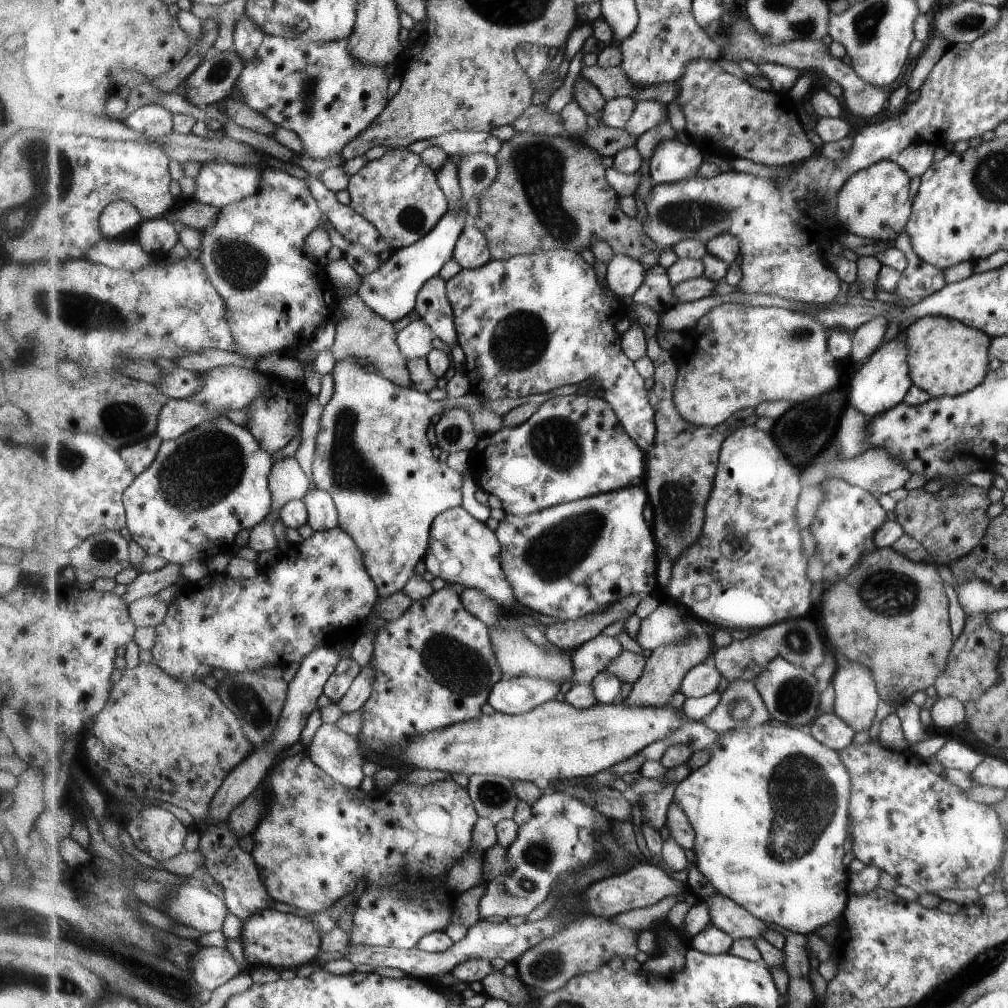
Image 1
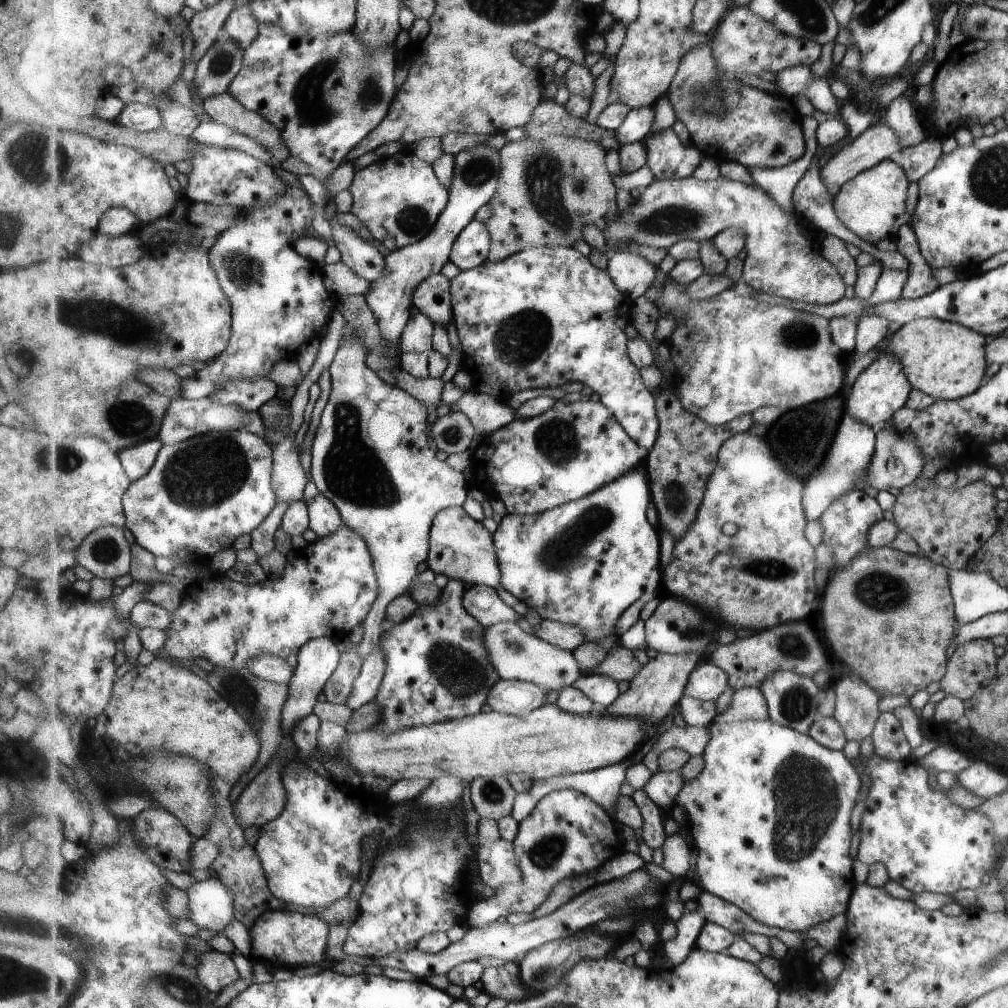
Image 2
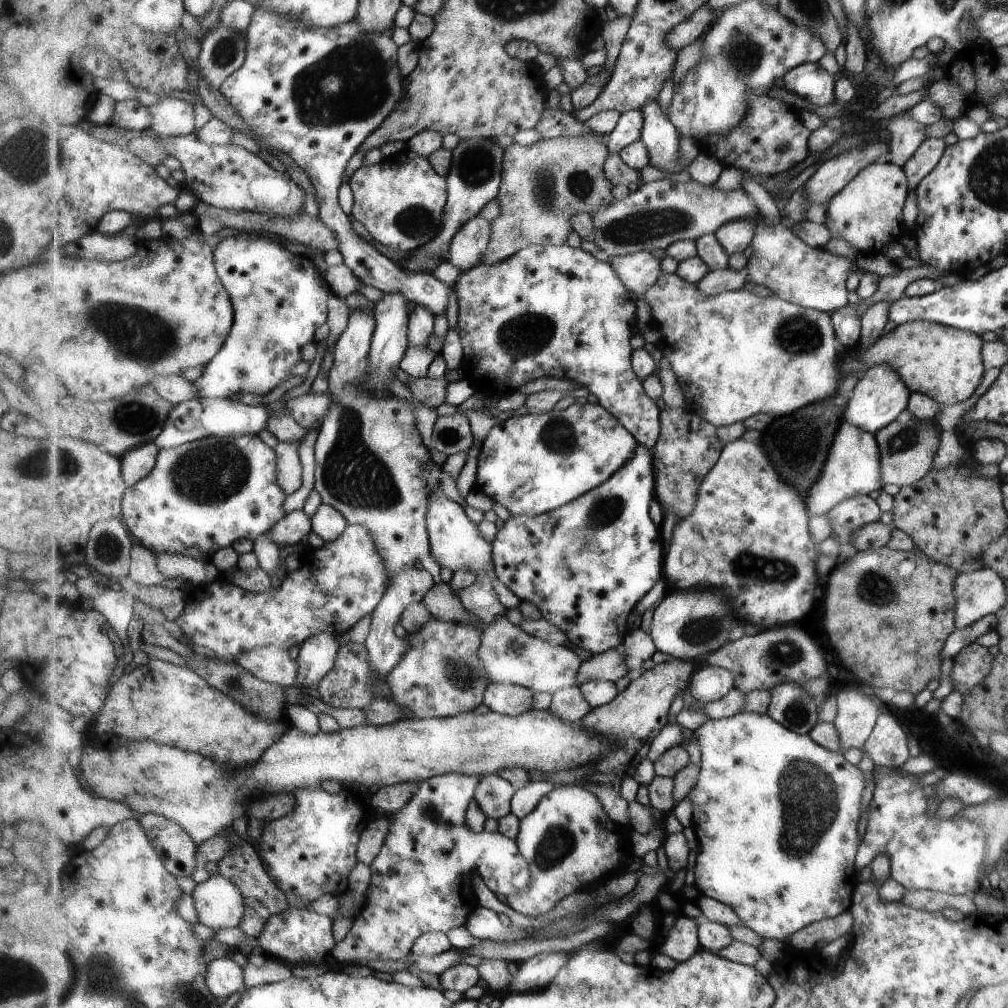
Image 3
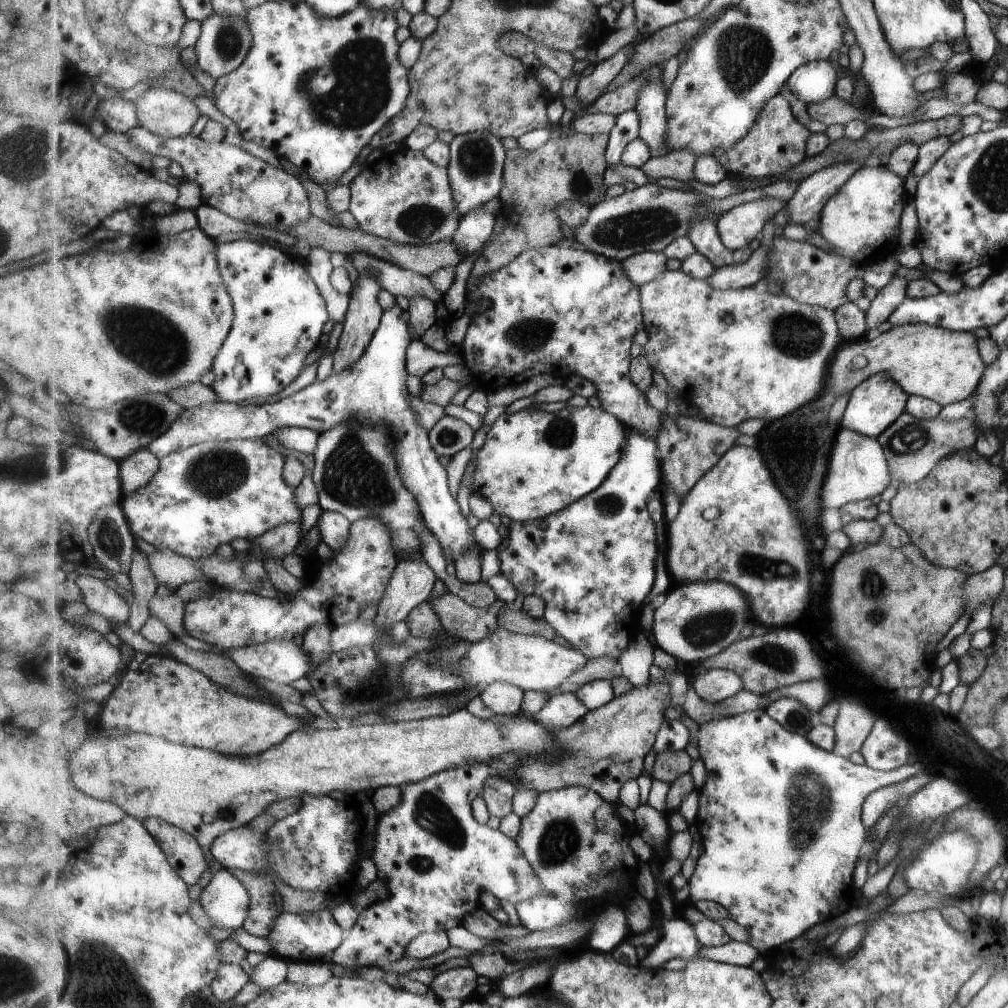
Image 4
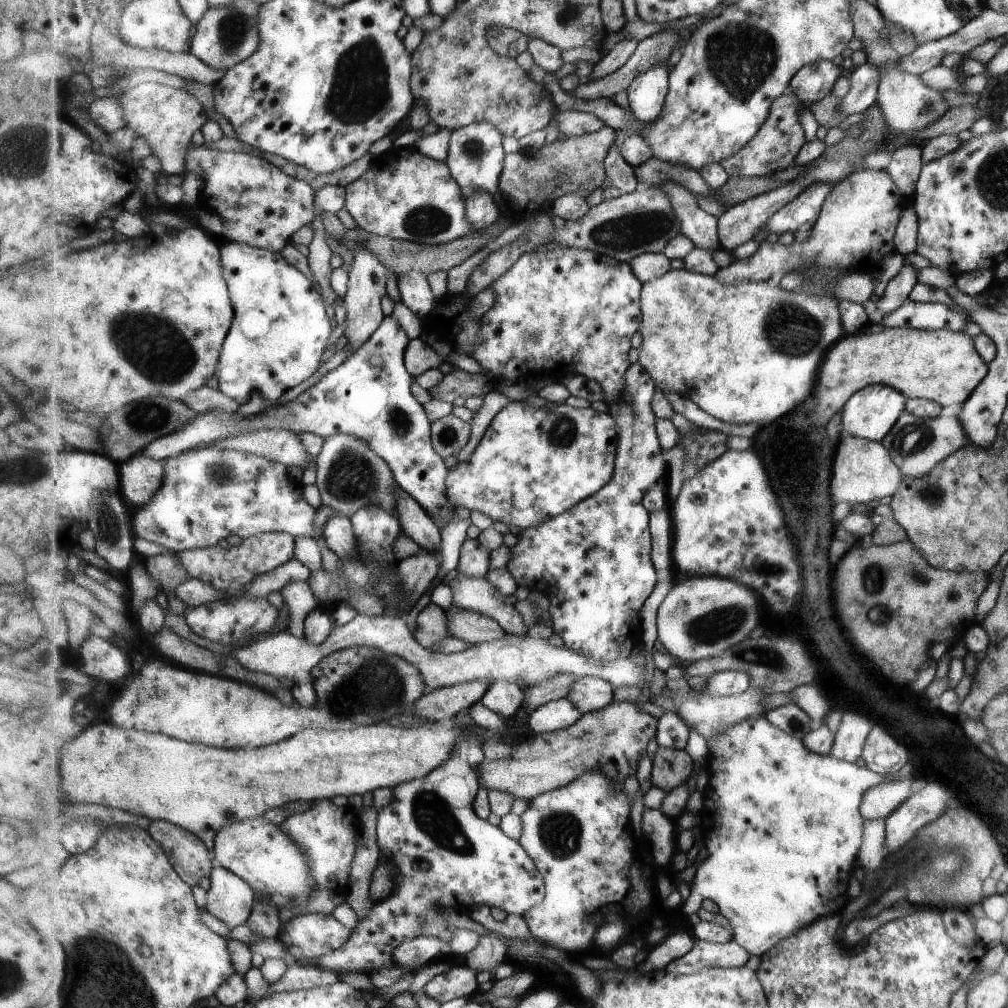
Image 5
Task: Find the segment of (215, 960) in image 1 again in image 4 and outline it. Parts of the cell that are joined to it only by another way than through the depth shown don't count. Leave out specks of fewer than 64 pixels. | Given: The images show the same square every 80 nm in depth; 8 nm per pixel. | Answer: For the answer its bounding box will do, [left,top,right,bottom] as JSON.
[211,961,250,1002]

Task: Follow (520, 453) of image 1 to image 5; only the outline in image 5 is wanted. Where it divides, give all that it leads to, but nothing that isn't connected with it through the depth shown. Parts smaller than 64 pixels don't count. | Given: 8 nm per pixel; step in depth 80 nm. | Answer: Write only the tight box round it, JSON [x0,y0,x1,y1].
[446,401,619,529]

